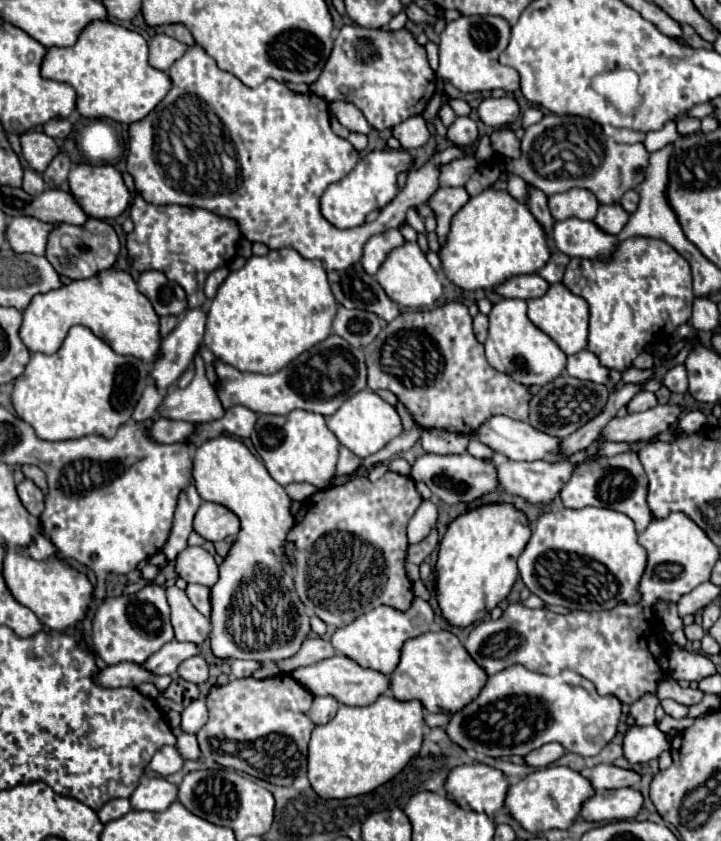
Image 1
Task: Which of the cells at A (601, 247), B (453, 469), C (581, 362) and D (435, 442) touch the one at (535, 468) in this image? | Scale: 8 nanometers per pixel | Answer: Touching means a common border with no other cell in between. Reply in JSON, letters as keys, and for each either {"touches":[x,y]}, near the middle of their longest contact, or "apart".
{"A":"apart","B":{"touches":[498,475]},"C":"apart","D":"apart"}

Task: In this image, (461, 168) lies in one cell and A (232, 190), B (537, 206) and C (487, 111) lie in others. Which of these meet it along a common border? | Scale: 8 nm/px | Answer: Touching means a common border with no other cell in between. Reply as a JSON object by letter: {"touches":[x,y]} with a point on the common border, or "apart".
{"A":{"touches":[443,164]},"B":"apart","C":"apart"}

